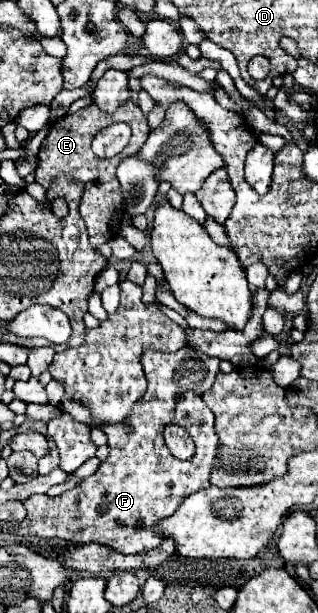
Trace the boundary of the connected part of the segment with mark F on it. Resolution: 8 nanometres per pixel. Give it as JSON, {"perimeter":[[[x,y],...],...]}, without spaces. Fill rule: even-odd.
{"perimeter":[[[180,348],[178,352],[166,354],[166,352],[154,352],[148,350],[142,354],[142,366],[148,380],[148,390],[144,398],[140,400],[140,406],[134,408],[134,412],[118,424],[102,426],[102,432],[108,436],[110,454],[100,464],[100,468],[82,480],[76,488],[60,494],[60,496],[46,496],[46,494],[32,494],[28,500],[24,500],[24,506],[28,510],[26,524],[30,528],[36,526],[38,538],[60,538],[66,542],[76,544],[106,544],[122,554],[138,554],[142,550],[150,550],[162,544],[164,536],[160,536],[154,528],[160,520],[176,512],[176,508],[184,502],[186,496],[200,488],[210,488],[210,474],[216,466],[216,448],[218,448],[218,436],[214,430],[214,416],[212,410],[208,410],[202,402],[204,390],[208,390],[214,384],[220,360],[210,356],[194,356],[192,348]],[[168,424],[182,426],[190,438],[194,440],[196,451],[194,458],[188,462],[180,462],[174,458],[164,442],[164,428]]]}

